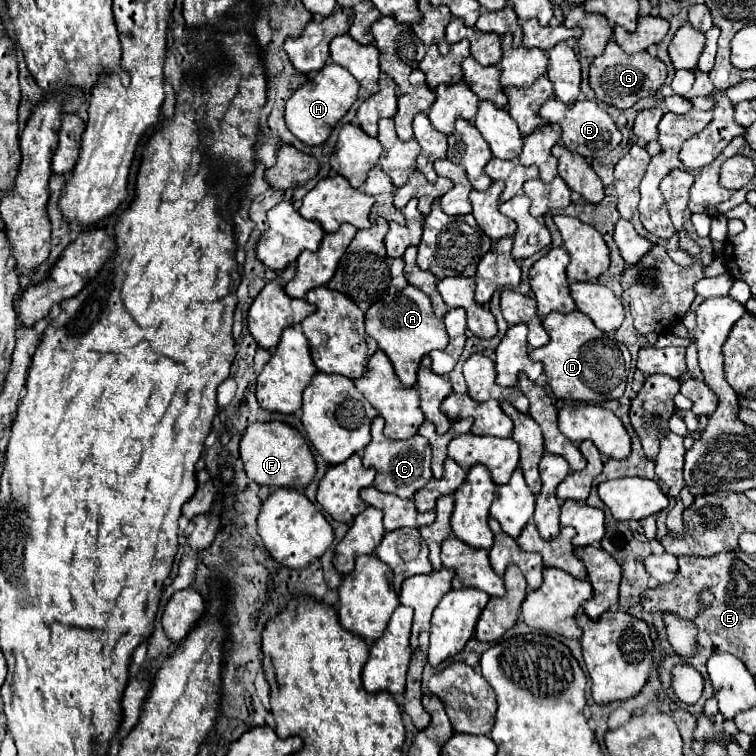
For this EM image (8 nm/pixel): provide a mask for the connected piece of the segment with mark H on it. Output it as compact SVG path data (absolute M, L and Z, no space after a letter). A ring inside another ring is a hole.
M327 64L287 100L285 124L303 144L319 146L329 138L333 126L353 106L353 102L357 100L357 92L359 92L357 80L343 66Z

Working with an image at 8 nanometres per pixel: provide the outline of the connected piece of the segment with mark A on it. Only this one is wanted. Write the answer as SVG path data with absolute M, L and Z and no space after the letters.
M411 284L405 286L391 304L375 302L365 312L365 330L371 338L377 340L379 348L387 354L403 386L415 386L417 368L425 354L447 346L447 330L445 330L443 320L439 320L433 314L429 296Z

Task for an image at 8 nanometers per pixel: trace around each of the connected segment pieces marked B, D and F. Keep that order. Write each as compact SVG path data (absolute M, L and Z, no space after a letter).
M551 98L549 102L545 102L541 106L539 114L547 122L557 122L561 126L561 130L563 130L561 138L565 142L565 148L571 150L571 152L581 154L587 160L593 160L595 156L607 156L621 142L619 128L615 126L615 122L607 114L607 110L599 102L595 102L595 100L579 100L573 106L565 106L565 104L561 104L561 100Z
M575 310L569 314L551 312L543 318L543 326L549 334L549 344L529 352L531 360L539 360L545 366L547 382L557 398L575 402L605 402L615 400L625 392L629 376L629 350L609 334L601 332L589 316Z
M283 422L251 424L241 440L241 460L247 476L259 486L269 486L271 490L293 488L305 492L315 476L315 460L307 442L293 426Z

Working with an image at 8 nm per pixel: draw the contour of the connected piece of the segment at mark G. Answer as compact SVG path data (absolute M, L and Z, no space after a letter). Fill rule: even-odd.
M611 38L605 52L593 60L591 72L589 72L589 82L591 82L591 88L597 94L597 100L607 102L607 104L623 110L623 108L633 106L639 98L655 94L657 88L665 82L665 76L667 76L667 70L665 70L665 64L659 58L653 58L647 52L629 56Z

